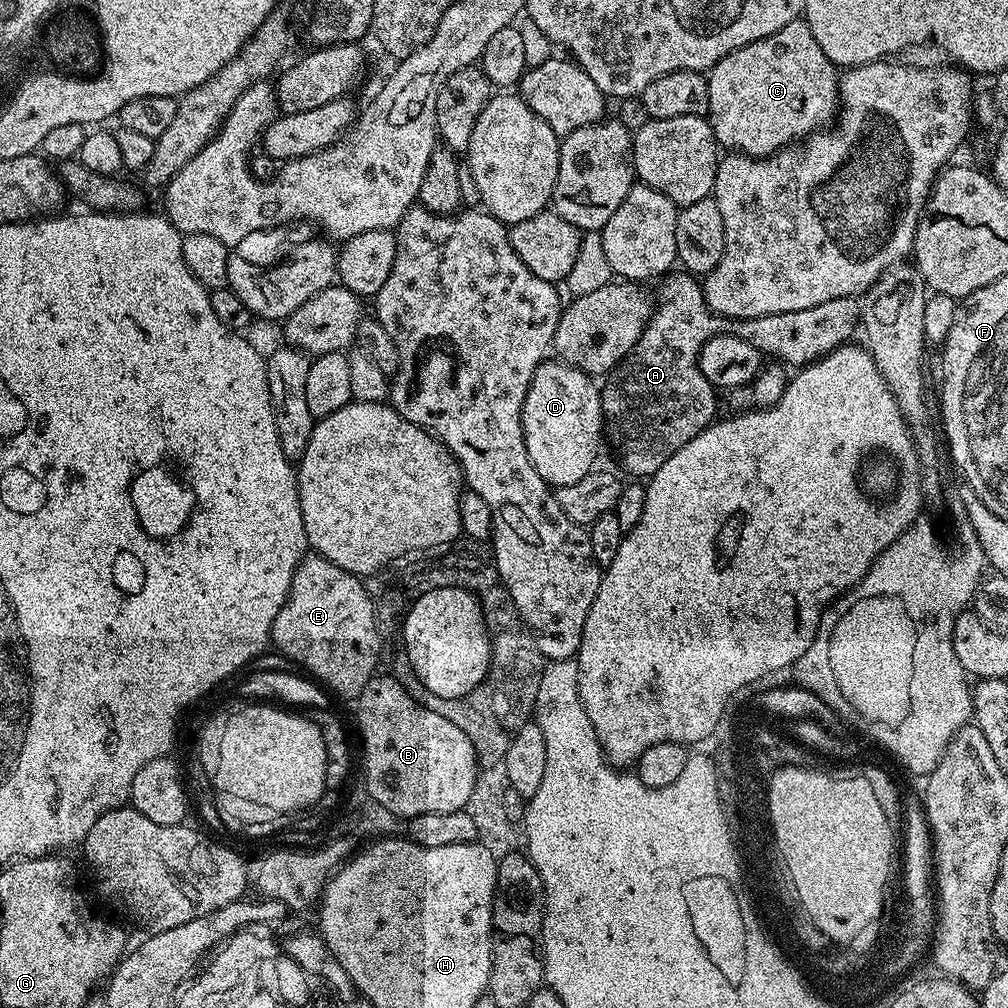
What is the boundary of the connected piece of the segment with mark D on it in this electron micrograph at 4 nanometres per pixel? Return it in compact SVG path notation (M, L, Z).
M559 358L545 359L534 370L534 378L526 390L526 398L520 415L526 454L530 454L530 462L534 462L534 470L542 474L548 485L561 488L578 482L578 478L586 478L588 472L593 471L596 451L602 444L602 429L604 428L604 411L600 405L600 388L593 377L582 370L564 363Z

